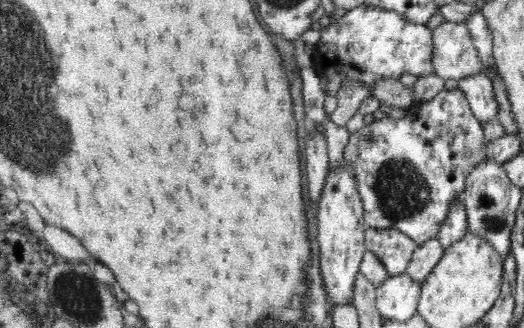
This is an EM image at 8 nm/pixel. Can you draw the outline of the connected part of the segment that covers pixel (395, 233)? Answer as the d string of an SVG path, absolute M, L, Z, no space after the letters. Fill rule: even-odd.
M367 227L365 233L366 250L370 250L380 258L386 266L388 275L406 272L418 244L397 229L373 229Z

